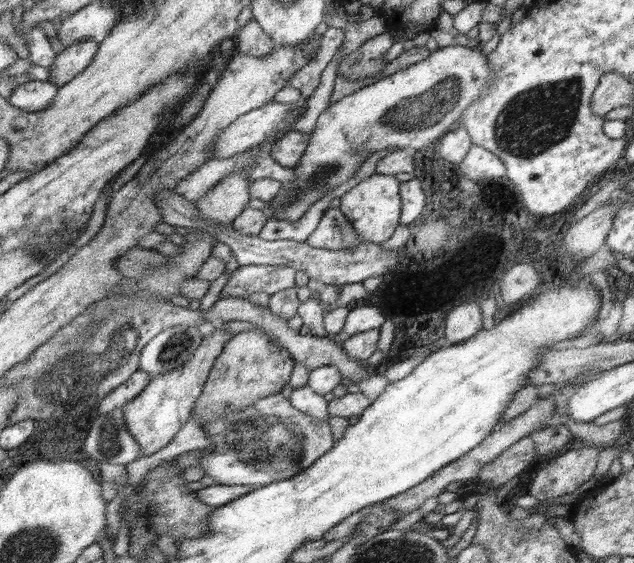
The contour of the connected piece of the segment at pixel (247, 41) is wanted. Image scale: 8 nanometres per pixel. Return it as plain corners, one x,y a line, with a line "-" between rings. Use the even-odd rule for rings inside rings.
254,19
248,21
243,27
240,26
239,31
234,35
234,41
237,51
255,57
265,57
277,47
272,41
272,36

